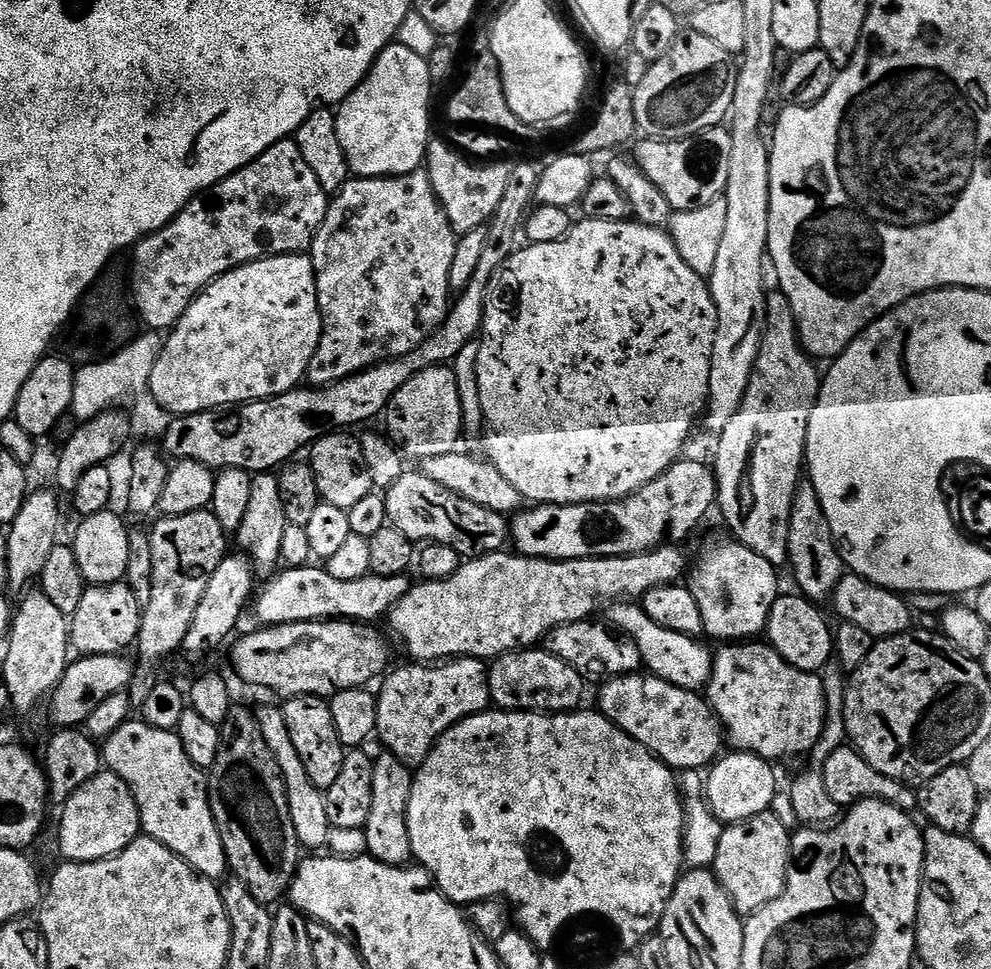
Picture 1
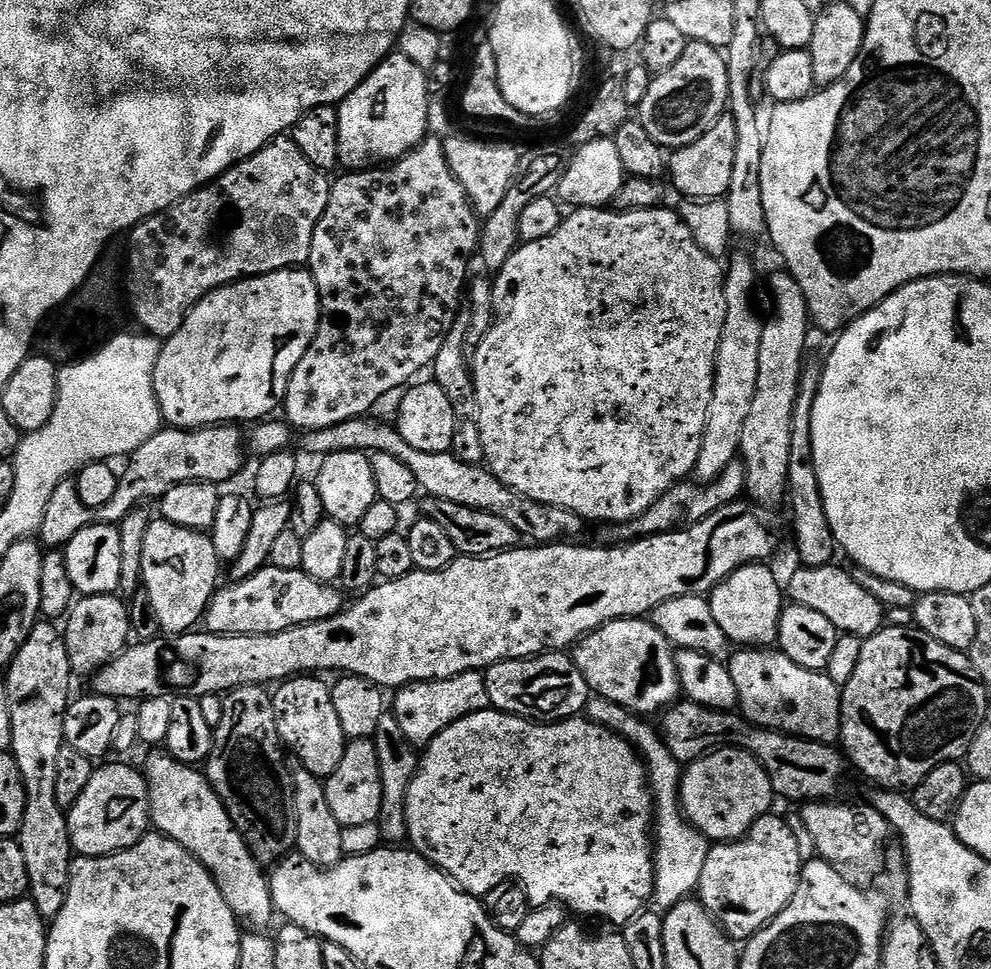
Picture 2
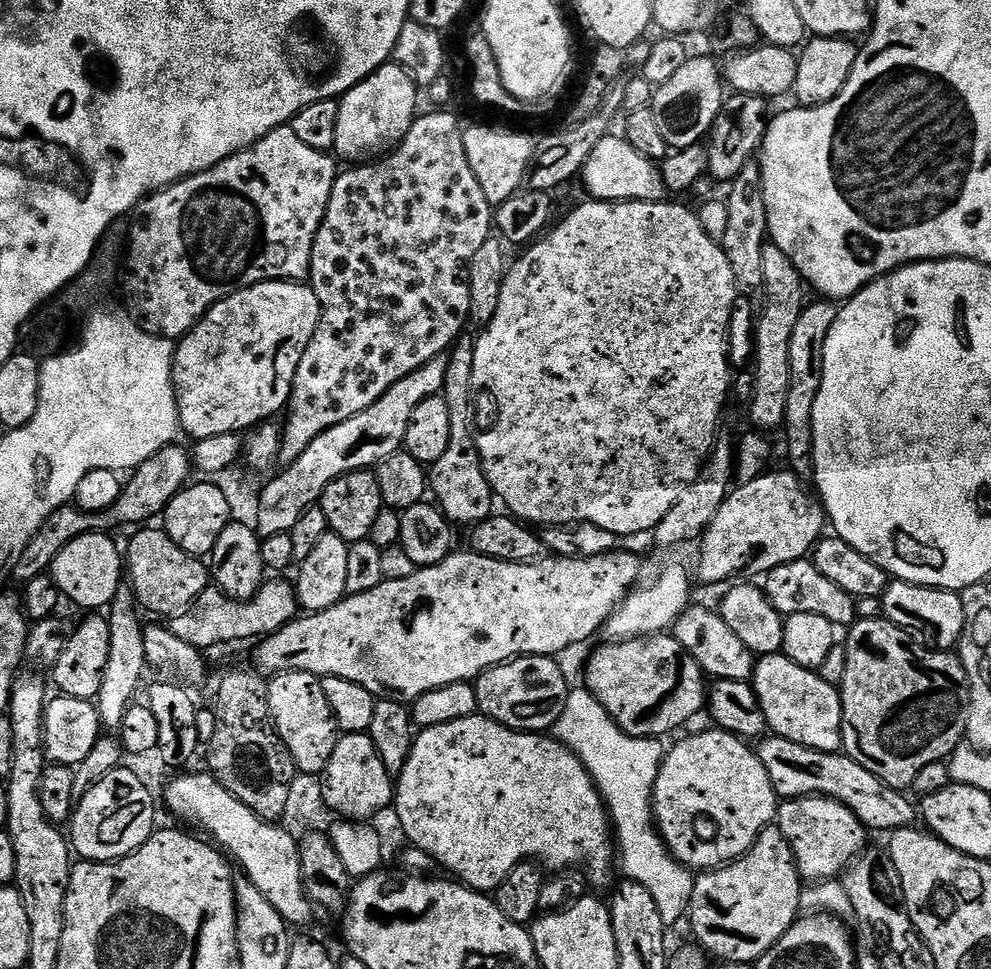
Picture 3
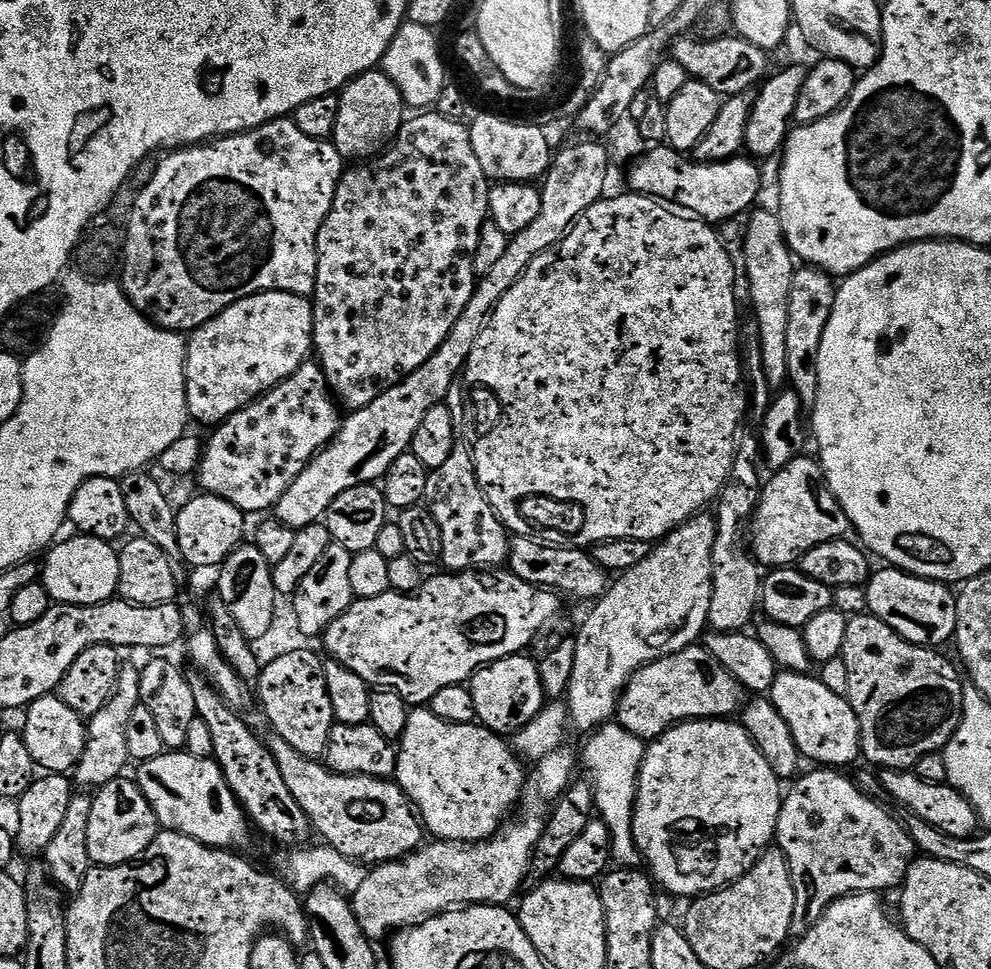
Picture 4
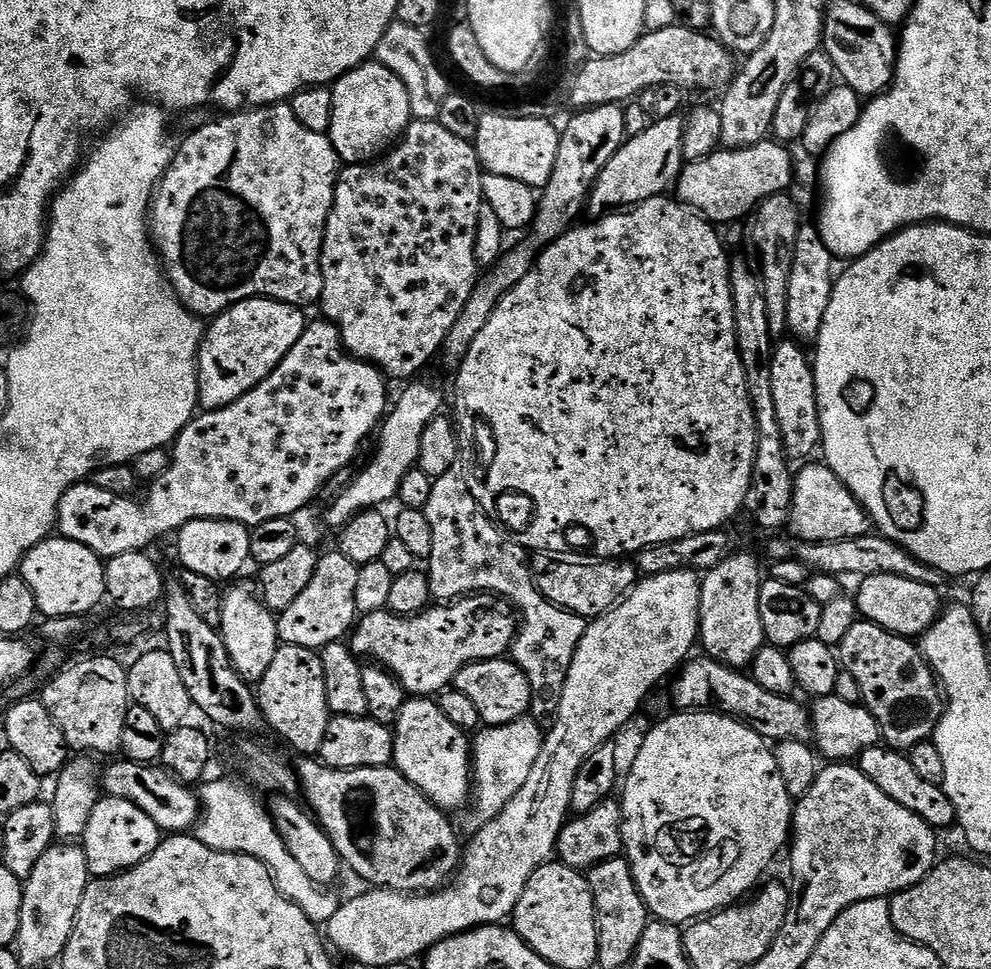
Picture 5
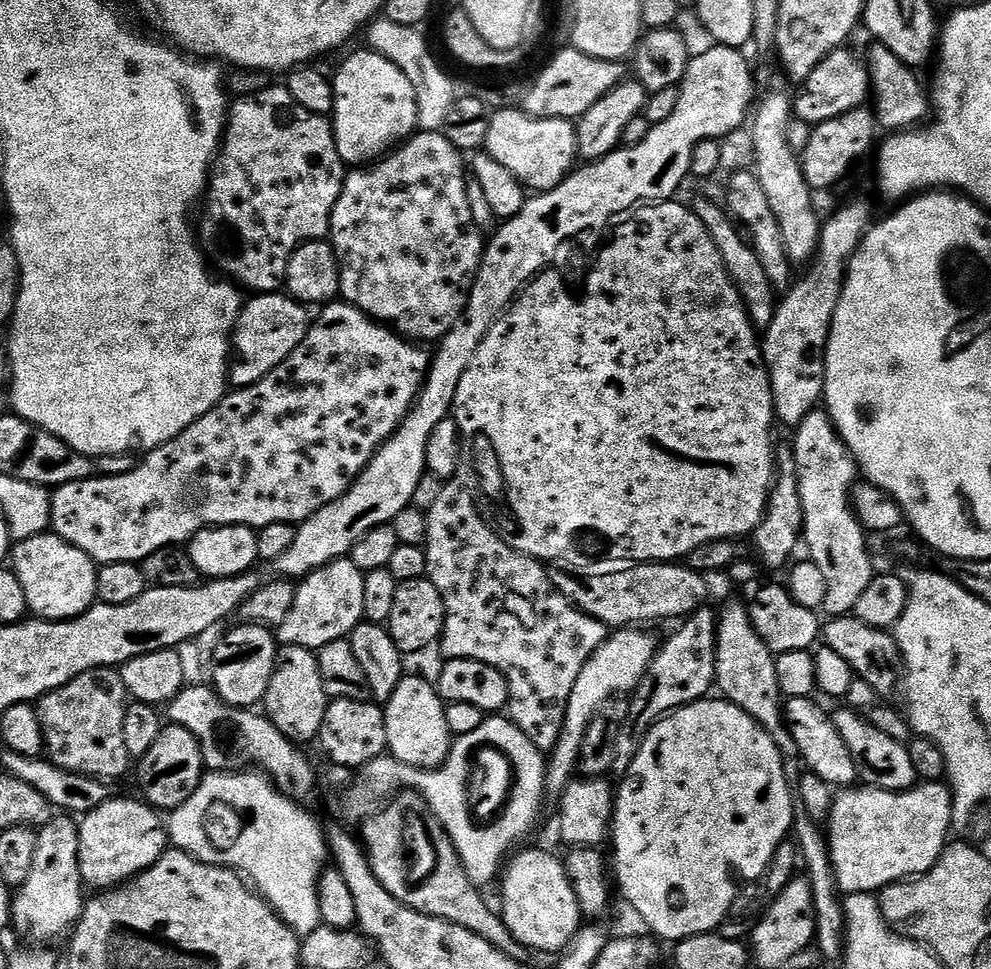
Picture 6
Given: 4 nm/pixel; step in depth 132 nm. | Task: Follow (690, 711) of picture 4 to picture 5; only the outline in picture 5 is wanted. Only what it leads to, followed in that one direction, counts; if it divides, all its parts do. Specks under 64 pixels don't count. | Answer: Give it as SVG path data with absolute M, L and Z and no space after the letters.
M689 659L671 681L672 700L677 704L677 709L720 712L723 716L730 716L739 720L741 724L747 724L762 739L769 742L797 740L808 744L813 739L812 713L807 707L803 708L798 701L792 700L791 695L774 694L758 686L758 682L753 680L751 675L721 661L701 659Z

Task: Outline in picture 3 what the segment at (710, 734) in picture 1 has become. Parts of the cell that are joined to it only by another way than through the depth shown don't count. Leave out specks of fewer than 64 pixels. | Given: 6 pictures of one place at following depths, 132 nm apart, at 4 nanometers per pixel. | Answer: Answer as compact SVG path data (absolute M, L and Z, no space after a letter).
M775 734L765 735L757 744L760 745L755 745L756 757L762 762L777 797L793 800L799 796L829 796L845 804L873 833L891 834L917 823L917 805L911 804L901 789L886 786L886 782L870 774L866 766L858 766L858 762L840 752L810 750Z

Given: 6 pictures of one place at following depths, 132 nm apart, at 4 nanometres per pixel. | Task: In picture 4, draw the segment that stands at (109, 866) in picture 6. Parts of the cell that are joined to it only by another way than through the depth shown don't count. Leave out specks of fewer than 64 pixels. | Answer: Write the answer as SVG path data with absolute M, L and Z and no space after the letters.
M135 779L111 780L92 796L88 849L93 865L109 868L115 864L139 861L144 851L152 845L157 831L154 810L150 810L150 802L146 802Z

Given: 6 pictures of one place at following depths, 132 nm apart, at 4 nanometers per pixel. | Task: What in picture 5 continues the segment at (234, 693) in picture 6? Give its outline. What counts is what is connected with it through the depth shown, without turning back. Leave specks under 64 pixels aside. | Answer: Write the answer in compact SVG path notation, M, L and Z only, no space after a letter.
M232 588L224 592L224 605L218 631L230 654L234 670L238 670L243 680L258 682L266 674L266 670L270 670L270 662L274 662L274 654L282 641L276 625L277 617L253 589L252 592L248 588Z

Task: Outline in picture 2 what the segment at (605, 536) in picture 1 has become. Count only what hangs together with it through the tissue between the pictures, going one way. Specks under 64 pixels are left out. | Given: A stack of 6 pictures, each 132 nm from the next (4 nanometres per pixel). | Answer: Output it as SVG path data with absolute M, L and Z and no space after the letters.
M734 462L720 476L719 480L705 486L699 482L681 482L666 492L650 510L646 510L637 520L626 524L611 525L610 532L617 536L617 541L631 542L642 536L657 536L663 532L675 532L689 524L696 524L712 512L723 508L725 504L737 503L745 495L743 463Z

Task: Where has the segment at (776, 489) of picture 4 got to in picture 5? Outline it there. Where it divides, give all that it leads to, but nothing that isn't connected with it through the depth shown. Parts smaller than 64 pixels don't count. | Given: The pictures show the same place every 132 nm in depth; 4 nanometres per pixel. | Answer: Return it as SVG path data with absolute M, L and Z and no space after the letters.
M808 462L803 465L804 468L795 473L796 481L794 482L794 498L792 499L792 513L788 519L787 527L792 528L791 535L798 540L806 542L834 542L835 540L849 540L850 538L858 538L859 536L867 536L870 532L870 521L868 512L858 502L858 498L854 498L854 494L844 483L838 478L838 474L834 474L834 470L828 468L827 463L812 464L816 462Z

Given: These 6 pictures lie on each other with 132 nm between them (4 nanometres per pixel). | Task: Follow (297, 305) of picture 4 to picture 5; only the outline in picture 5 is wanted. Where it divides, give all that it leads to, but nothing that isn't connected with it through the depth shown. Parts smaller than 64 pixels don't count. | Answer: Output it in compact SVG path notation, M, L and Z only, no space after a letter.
M257 298L238 302L215 317L207 325L204 340L200 343L199 407L204 410L225 408L238 402L238 398L242 398L250 390L254 390L254 386L263 382L282 362L282 358L286 358L286 354L290 354L290 350L294 350L294 342L298 342L298 338L302 338L306 327L304 316L305 313L292 304L284 304L280 300Z

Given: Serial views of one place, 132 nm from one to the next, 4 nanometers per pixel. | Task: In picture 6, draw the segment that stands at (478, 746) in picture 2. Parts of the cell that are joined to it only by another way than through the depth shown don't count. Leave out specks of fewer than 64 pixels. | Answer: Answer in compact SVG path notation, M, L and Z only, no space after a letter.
M405 675L384 708L388 752L395 760L406 762L415 768L440 768L448 760L453 735L446 726L445 701L428 680L420 676Z

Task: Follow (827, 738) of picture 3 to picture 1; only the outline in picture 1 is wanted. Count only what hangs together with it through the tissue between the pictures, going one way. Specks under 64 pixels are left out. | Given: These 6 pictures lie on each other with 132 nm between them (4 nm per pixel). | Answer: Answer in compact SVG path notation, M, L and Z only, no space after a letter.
M732 642L712 662L712 682L706 699L735 751L753 752L769 762L783 756L811 753L822 738L828 713L824 681L815 672L798 670L786 662L767 642Z

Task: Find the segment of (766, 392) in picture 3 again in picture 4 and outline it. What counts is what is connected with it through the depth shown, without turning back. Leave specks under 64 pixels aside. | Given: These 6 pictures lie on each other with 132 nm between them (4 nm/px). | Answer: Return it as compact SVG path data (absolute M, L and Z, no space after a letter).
M775 211L755 212L746 220L742 241L744 268L748 271L748 292L752 295L752 308L756 311L754 322L760 327L762 364L766 366L768 385L773 390L780 390L788 384L786 325L790 323L790 292L798 264L784 237L779 215Z

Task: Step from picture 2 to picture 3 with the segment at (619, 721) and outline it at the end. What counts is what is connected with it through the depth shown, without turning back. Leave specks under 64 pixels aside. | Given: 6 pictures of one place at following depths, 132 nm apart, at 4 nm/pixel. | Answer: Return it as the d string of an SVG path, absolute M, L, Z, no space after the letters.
M573 687L554 729L555 739L565 744L591 774L608 809L612 821L614 848L618 853L618 868L629 880L646 886L665 926L672 926L688 915L694 894L696 876L693 869L679 864L664 845L652 814L652 791L658 770L666 755L659 739L651 736L631 736L621 730L606 714L602 702L587 687Z

